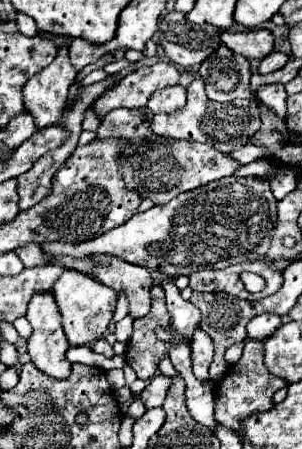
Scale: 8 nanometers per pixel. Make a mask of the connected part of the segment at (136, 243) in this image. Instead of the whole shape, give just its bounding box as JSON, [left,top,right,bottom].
[43,177,277,277]

